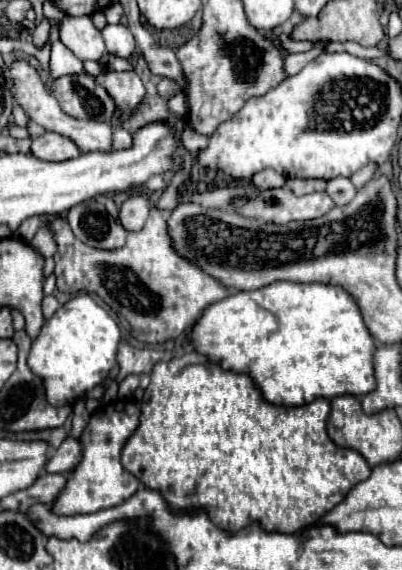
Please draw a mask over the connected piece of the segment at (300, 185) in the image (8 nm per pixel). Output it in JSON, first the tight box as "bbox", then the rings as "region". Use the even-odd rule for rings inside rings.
{"bbox":[287,179,325,195],"region":[[[289,179],[287,187],[295,195],[305,195],[305,193],[313,193],[313,191],[325,191],[325,181],[321,181],[321,179]]]}

